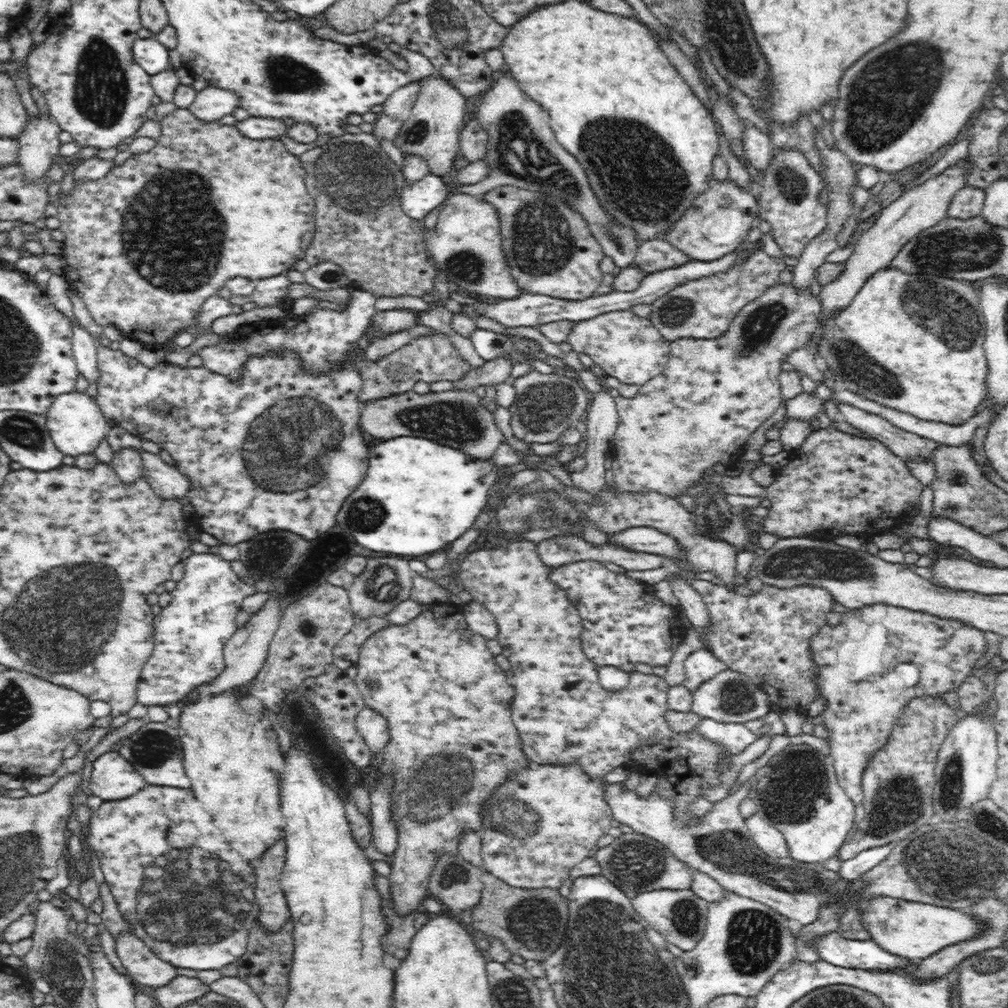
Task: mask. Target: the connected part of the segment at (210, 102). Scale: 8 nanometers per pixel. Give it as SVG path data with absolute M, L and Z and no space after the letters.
M207 87L196 94L196 100L187 106L187 110L204 122L220 121L240 108L238 94L217 87Z

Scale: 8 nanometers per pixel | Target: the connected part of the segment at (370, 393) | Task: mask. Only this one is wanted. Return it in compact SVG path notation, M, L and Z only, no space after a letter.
M442 333L420 335L399 350L388 354L386 358L378 358L377 362L361 363L358 367L362 379L362 388L358 398L362 403L390 395L402 394L412 390L417 382L440 382L451 380L454 382L462 378L470 369L470 364L459 354L452 345L450 338Z

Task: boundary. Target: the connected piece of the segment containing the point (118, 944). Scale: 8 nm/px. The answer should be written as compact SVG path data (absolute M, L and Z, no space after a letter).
M132 932L115 939L115 951L134 981L160 988L178 976L176 967L158 958L146 943Z

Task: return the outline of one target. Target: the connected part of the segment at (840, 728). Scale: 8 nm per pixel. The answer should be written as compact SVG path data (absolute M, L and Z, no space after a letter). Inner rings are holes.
M884 604L866 605L862 608L848 609L842 614L838 626L822 626L817 638L809 644L811 659L817 666L815 682L818 683L820 697L826 703L821 712L822 724L828 730L825 740L829 748L829 760L832 764L837 783L845 790L852 802L862 804L862 772L874 752L878 752L888 742L890 732L904 712L906 705L915 697L942 697L948 691L958 691L965 678L974 674L974 666L986 658L987 643L982 631L958 620L939 618L926 612L908 610L899 606ZM910 662L921 671L918 684L902 689L894 686L890 672L902 664Z

